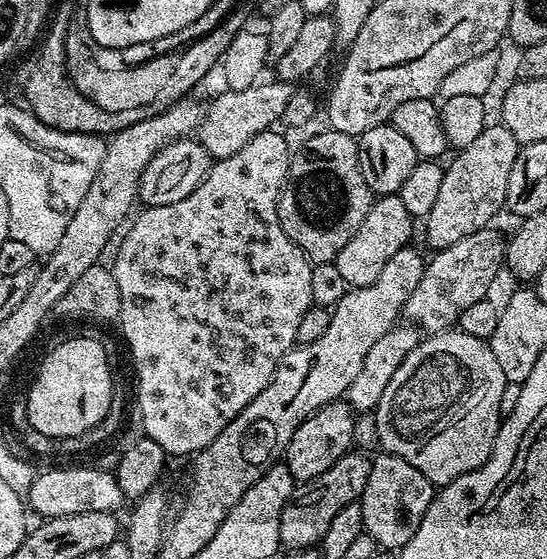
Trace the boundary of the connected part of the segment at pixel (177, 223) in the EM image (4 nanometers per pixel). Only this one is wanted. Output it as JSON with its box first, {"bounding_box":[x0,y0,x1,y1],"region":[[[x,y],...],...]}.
{"bounding_box":[112,130,314,458],"region":[[[278,130],[256,134],[256,138],[252,138],[252,142],[244,146],[244,150],[236,150],[236,154],[223,160],[214,160],[204,182],[200,182],[200,186],[196,186],[196,190],[192,190],[188,198],[180,198],[180,202],[172,202],[172,206],[143,207],[142,213],[138,217],[135,215],[125,229],[126,237],[118,248],[118,257],[112,263],[116,286],[120,286],[120,314],[116,324],[117,327],[122,327],[121,339],[128,349],[129,359],[134,359],[134,368],[138,371],[136,399],[140,404],[145,439],[156,442],[156,446],[163,448],[171,457],[190,458],[203,452],[217,438],[220,430],[224,430],[224,426],[228,426],[232,418],[239,416],[244,406],[248,406],[252,398],[256,398],[256,394],[260,394],[260,390],[264,390],[268,382],[272,382],[284,354],[295,347],[300,318],[304,318],[306,311],[314,304],[312,262],[303,254],[300,246],[296,246],[296,242],[292,242],[292,238],[284,234],[284,226],[280,226],[278,200],[290,178],[291,155],[292,147]]]}

